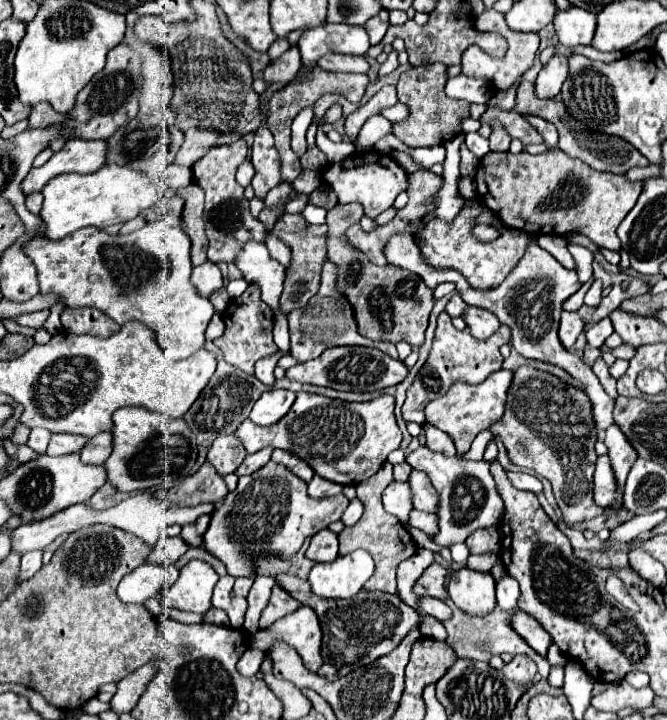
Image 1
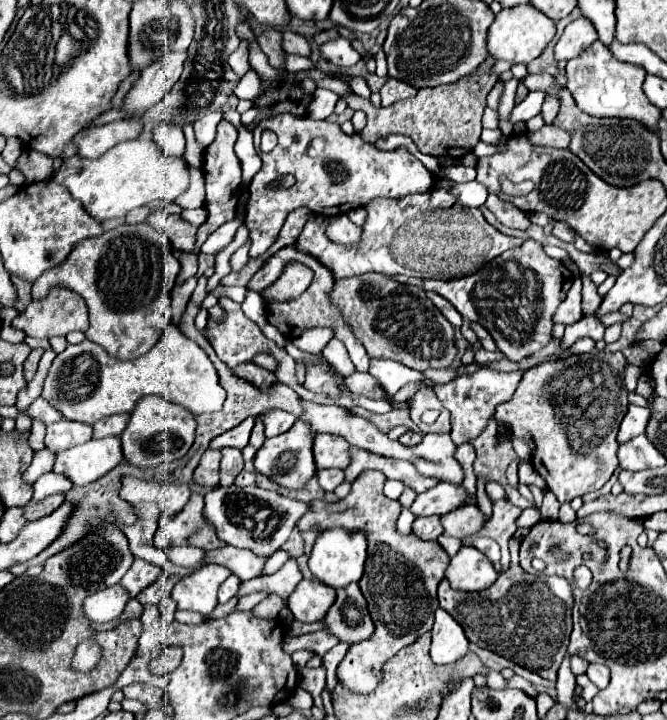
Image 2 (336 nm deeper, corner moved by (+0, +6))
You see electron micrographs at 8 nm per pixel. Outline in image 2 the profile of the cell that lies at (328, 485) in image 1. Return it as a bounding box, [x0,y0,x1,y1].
[317,469,343,491]

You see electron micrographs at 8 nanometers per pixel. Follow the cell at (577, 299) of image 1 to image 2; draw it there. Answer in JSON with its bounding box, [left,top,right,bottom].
[581,277,603,315]

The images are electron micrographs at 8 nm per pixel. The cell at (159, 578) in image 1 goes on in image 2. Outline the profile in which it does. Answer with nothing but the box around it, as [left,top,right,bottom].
[83,583,131,623]

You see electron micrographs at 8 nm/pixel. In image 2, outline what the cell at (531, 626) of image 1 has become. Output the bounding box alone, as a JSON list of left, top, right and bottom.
[437,537,571,681]

